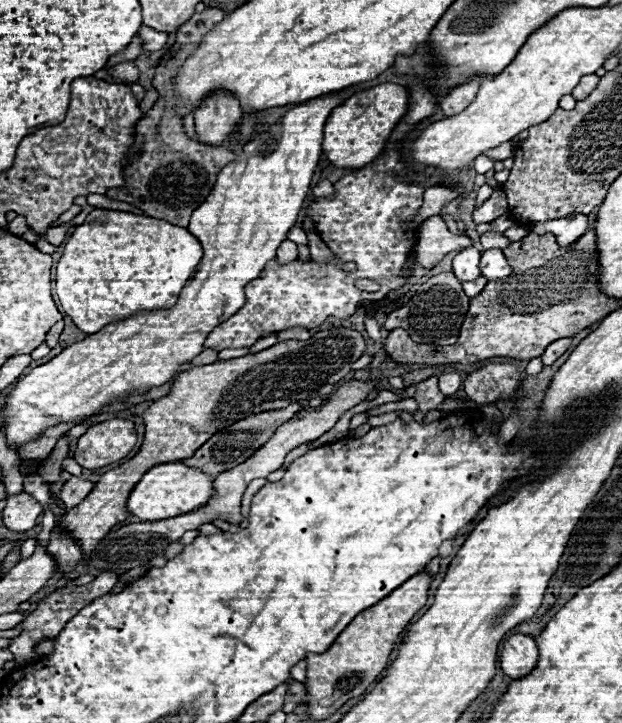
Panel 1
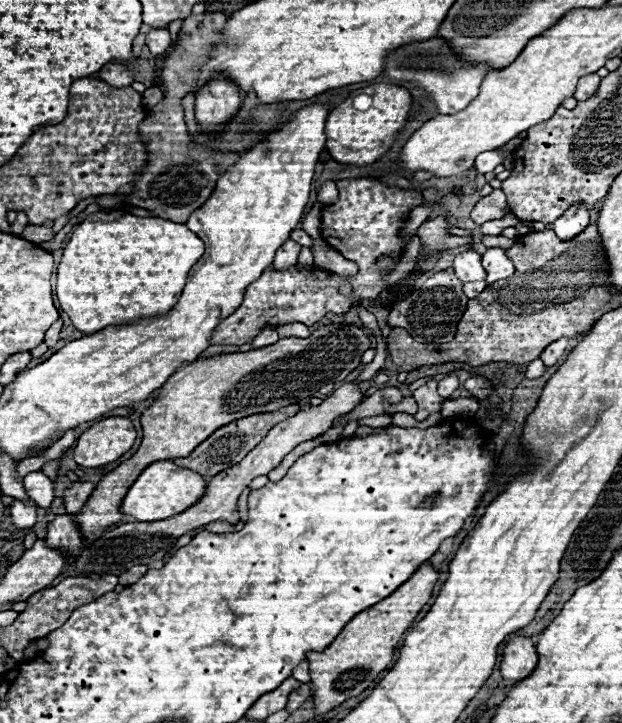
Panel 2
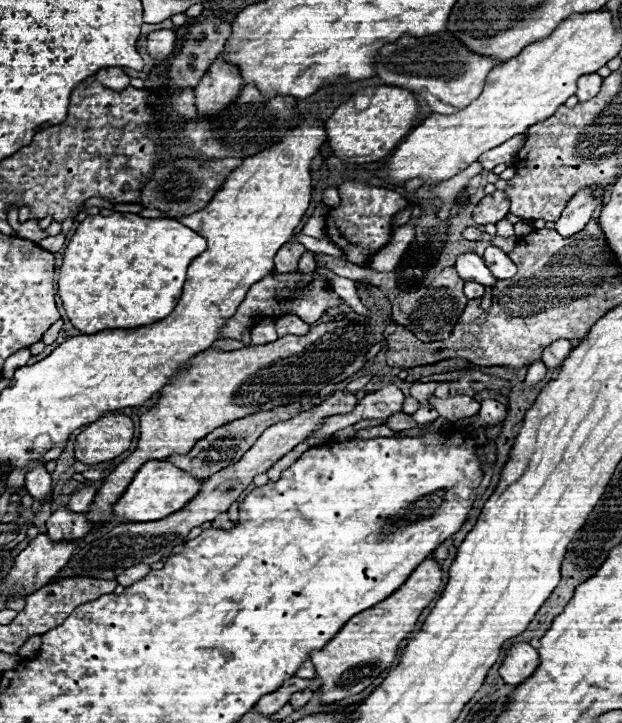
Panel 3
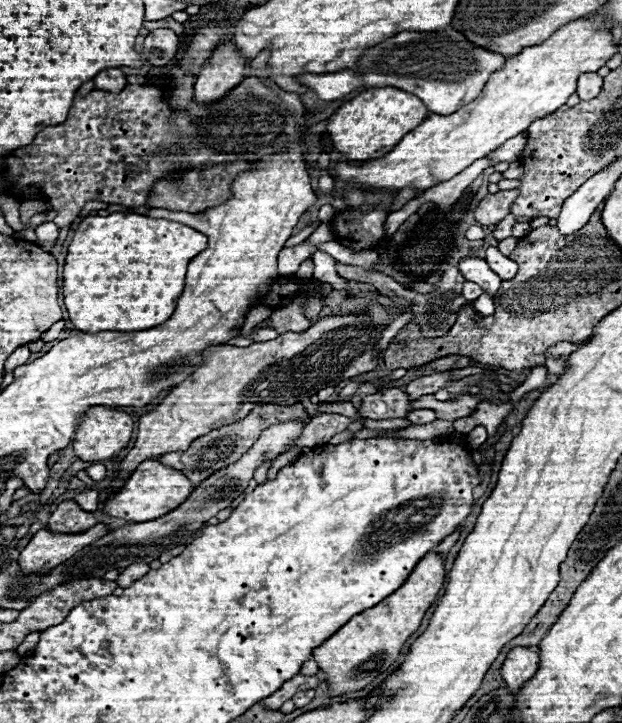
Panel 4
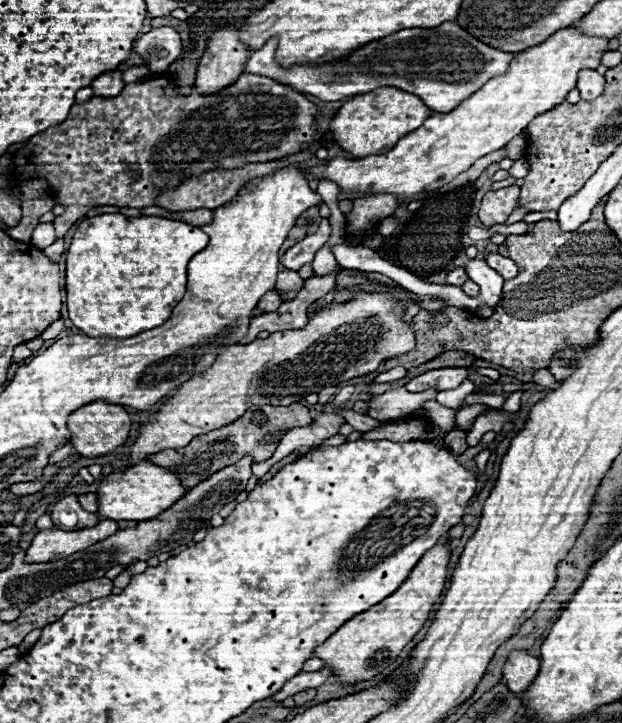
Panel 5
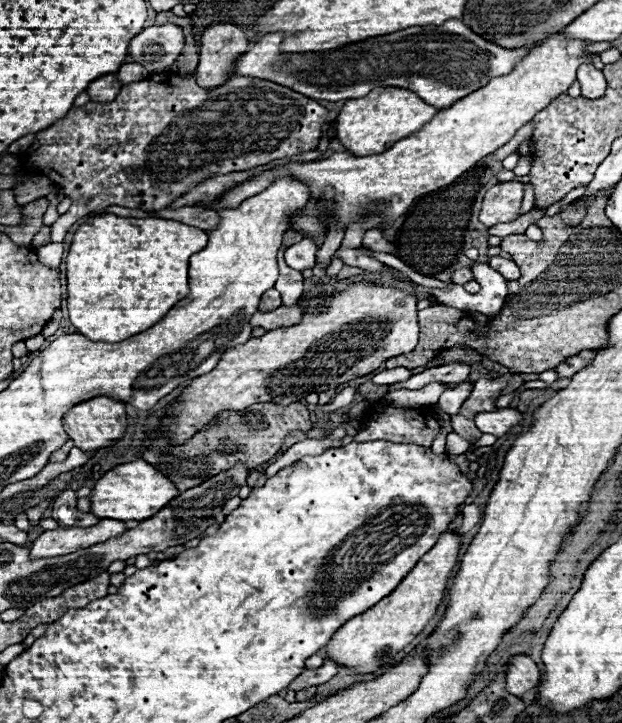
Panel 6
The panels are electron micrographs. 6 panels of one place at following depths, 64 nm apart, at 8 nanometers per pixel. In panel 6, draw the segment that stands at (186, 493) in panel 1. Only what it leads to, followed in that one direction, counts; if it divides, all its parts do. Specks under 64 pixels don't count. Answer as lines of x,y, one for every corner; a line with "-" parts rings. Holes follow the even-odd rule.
134,460
118,464
96,482
90,492
90,512
98,518
118,518
122,522
146,520
162,510
162,506
166,506
166,502
176,496
178,490
174,490
174,484
164,478
164,474
158,474
158,470
154,470
154,466
144,460

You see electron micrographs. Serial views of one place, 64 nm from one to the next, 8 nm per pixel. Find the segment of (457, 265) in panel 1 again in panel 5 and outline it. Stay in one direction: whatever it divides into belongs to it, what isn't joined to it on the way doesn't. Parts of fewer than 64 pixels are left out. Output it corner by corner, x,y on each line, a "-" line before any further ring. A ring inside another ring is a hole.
470,260
464,268
468,270
468,278
480,286
480,294
474,298
466,296
462,310
476,312
482,304
496,308
498,300
502,298
504,278
496,270
492,270
490,266
486,266
484,260

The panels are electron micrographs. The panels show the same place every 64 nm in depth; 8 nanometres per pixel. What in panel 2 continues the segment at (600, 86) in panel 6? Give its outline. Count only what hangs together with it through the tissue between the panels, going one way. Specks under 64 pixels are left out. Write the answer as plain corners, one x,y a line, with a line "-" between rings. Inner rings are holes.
588,74
586,78
580,78
578,82
578,88
574,92
574,98
576,100
588,100
592,94
596,94
598,86
600,86
600,76
598,74

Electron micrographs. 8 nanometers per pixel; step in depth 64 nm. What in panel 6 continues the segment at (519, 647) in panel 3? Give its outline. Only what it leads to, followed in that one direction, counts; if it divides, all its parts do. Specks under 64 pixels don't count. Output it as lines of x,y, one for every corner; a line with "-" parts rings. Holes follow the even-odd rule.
524,654
512,656
506,670
506,690
512,696
522,698
528,690
536,688
538,684
540,684
540,672
534,660

